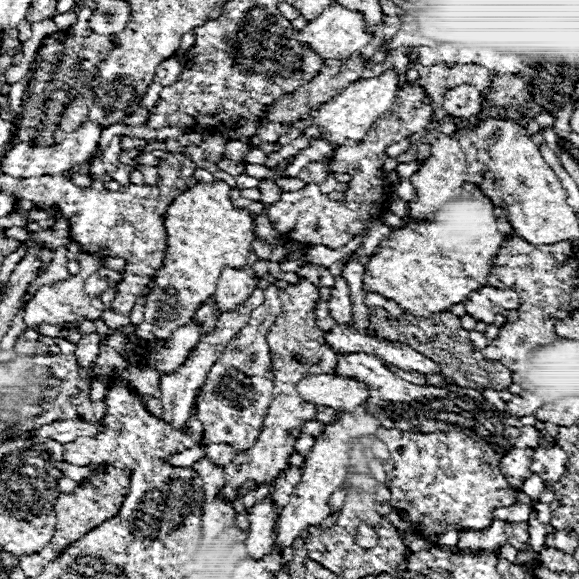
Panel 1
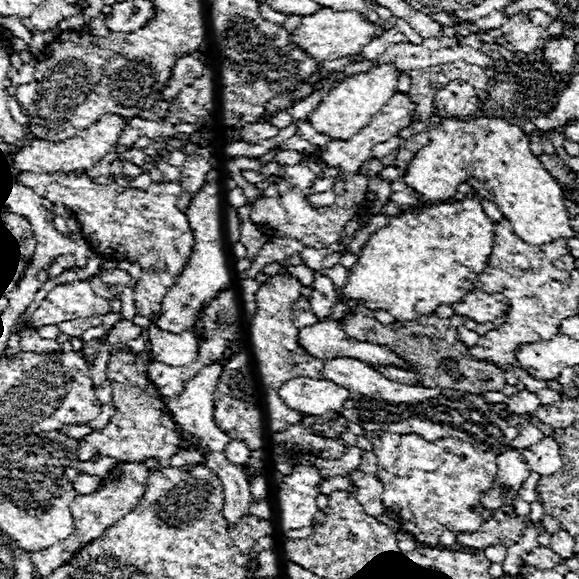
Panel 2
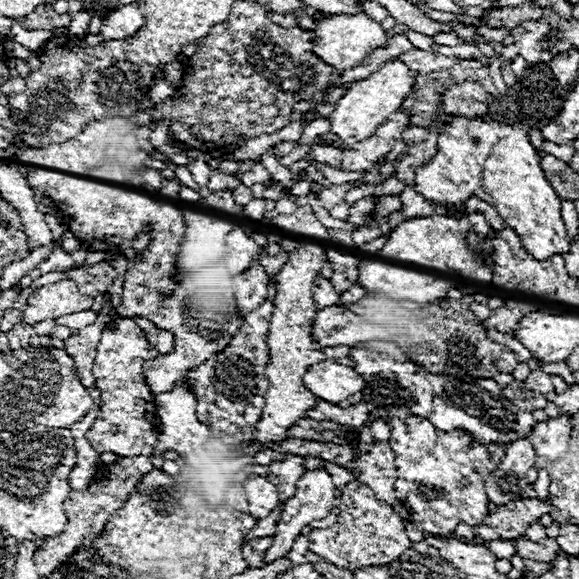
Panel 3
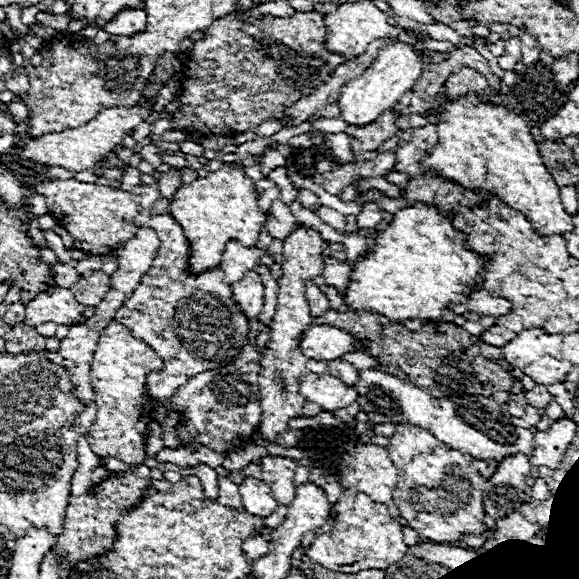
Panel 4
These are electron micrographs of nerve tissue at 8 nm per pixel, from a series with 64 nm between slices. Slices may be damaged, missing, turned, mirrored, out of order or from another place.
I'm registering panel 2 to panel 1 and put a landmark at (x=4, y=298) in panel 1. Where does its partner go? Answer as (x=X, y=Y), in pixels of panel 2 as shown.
(x=14, y=297)

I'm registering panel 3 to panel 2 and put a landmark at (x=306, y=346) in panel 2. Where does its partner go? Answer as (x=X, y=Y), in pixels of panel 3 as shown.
(x=327, y=330)

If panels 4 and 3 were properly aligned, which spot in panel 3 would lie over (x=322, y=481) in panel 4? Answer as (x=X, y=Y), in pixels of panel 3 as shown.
(x=324, y=472)

